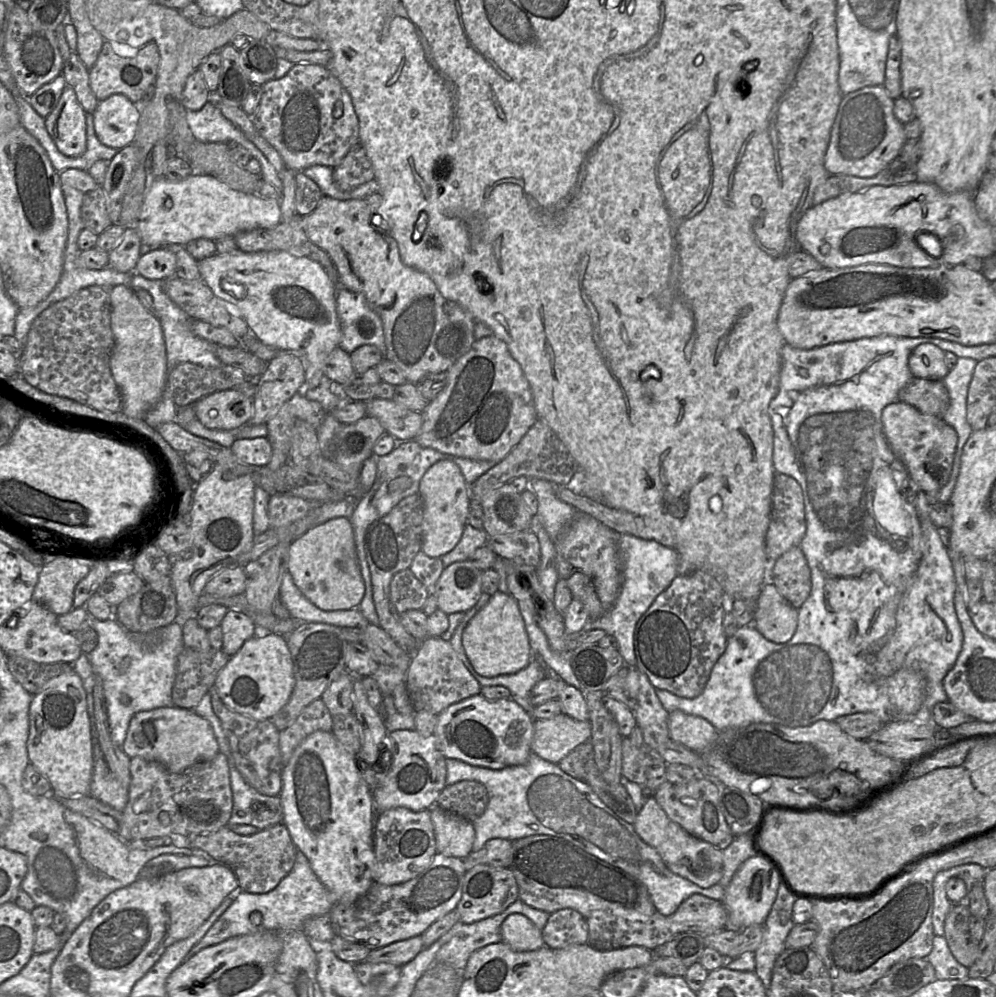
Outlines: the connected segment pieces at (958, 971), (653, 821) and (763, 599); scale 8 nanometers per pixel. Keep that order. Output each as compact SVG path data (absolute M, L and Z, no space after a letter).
M935 936L933 948L926 959L933 965L937 980L964 980L969 969L953 956L944 936Z
M655 797L646 799L633 824L636 833L661 856L673 873L688 879L702 888L709 888L723 875L723 853L712 844L698 839L673 822L658 805Z
M766 582L757 599L755 614L756 629L768 640L784 644L792 639L798 625L798 610L793 607L777 590L772 582Z

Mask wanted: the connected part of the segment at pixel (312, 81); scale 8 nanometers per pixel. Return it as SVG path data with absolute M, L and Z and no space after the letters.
M294 64L282 78L264 83L259 105L250 116L259 134L278 152L286 168L295 172L313 165L334 168L359 143L359 122L350 94L326 66L319 64Z

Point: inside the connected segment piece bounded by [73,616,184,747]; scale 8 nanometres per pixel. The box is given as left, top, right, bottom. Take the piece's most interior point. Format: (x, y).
(127, 665)

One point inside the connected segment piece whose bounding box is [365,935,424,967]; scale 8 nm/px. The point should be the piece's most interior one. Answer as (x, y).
(399, 953)

